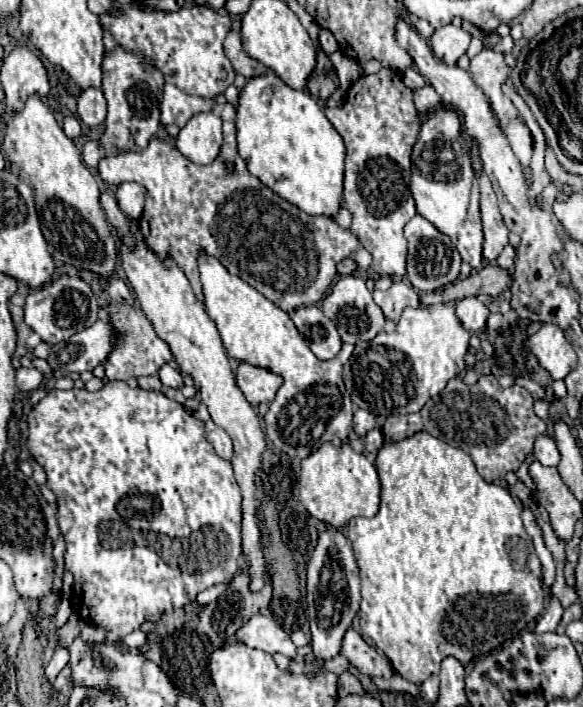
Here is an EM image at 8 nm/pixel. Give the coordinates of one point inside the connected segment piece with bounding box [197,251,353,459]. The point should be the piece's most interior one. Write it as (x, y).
(312, 406)

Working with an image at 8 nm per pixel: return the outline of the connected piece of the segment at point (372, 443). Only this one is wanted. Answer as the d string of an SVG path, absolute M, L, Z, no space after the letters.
M375 427L373 431L367 433L367 437L365 437L365 445L367 445L367 451L369 451L371 455L377 453L377 451L381 449L381 445L383 445L383 433L381 433L379 427Z

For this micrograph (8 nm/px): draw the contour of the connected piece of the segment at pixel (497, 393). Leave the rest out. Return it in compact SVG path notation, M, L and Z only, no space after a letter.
M483 375L475 385L465 385L459 377L451 379L447 387L433 395L425 407L419 411L419 429L431 433L437 439L443 439L445 443L463 449L467 455L471 455L479 475L487 483L499 483L505 473L517 471L519 465L525 461L525 457L533 451L535 437L547 435L547 425L533 413L533 397L527 393L527 389L513 385L503 389L499 381L493 375Z

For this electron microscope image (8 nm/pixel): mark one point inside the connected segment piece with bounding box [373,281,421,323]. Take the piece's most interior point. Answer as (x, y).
(398, 296)

